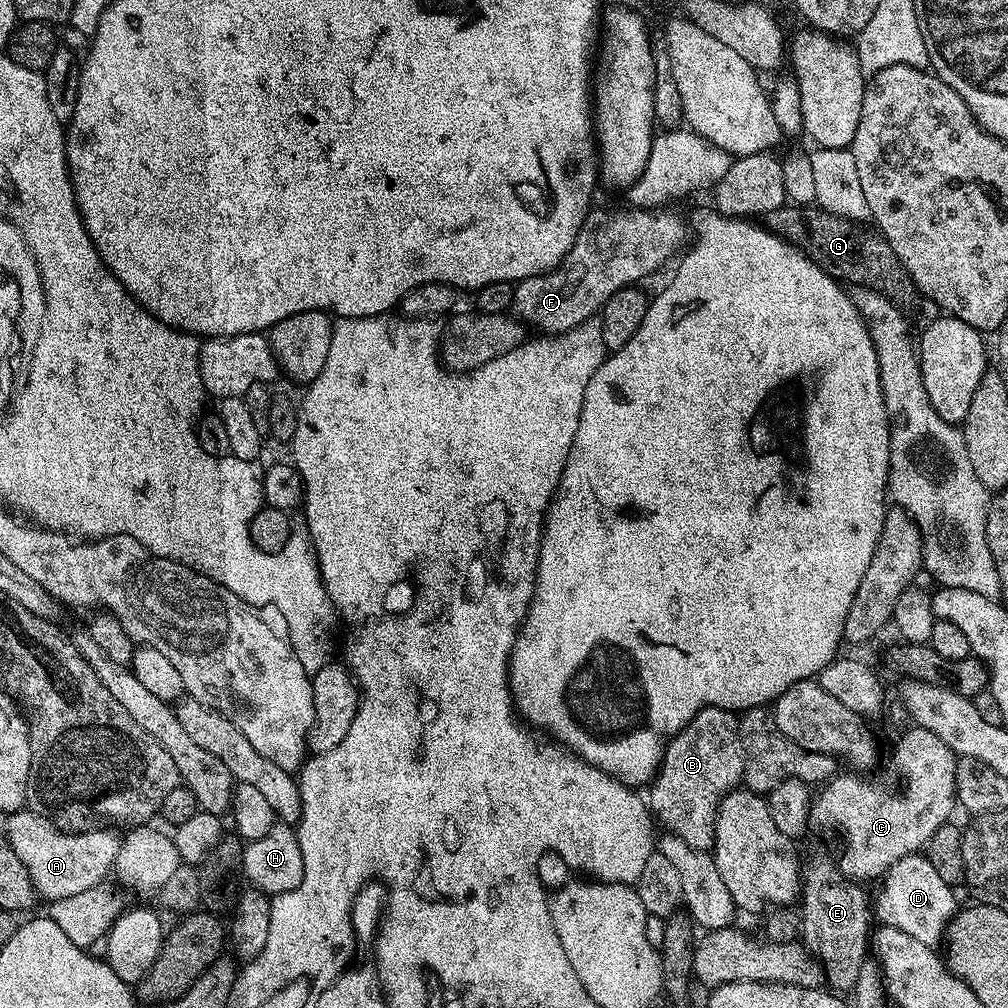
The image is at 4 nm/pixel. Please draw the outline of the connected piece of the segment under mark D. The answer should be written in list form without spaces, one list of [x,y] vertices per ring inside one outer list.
[[[927,855],[907,856],[894,866],[890,866],[882,877],[884,885],[880,888],[876,900],[874,896],[874,916],[881,925],[889,924],[902,934],[910,934],[910,938],[918,938],[918,942],[926,942],[926,946],[936,948],[945,939],[946,925],[950,923],[958,911],[954,888],[941,877],[928,861]]]

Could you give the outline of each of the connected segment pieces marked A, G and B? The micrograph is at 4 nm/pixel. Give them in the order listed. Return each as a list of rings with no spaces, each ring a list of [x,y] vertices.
[[[21,810],[11,813],[7,817],[6,827],[8,830],[8,841],[22,866],[28,868],[28,873],[32,879],[32,884],[36,887],[37,897],[46,898],[45,901],[51,902],[70,898],[70,894],[82,894],[82,890],[101,887],[104,880],[115,869],[116,855],[119,852],[121,837],[115,836],[113,829],[108,826],[97,826],[87,832],[69,832],[59,826],[46,816],[39,816],[31,810]]]
[[[785,206],[767,213],[762,223],[769,232],[781,236],[787,244],[794,245],[821,270],[830,273],[841,282],[849,280],[852,286],[875,288],[888,299],[895,301],[896,292],[900,292],[900,288],[908,288],[908,292],[917,292],[915,284],[898,262],[894,250],[890,250],[879,231],[863,223],[847,220],[838,214],[830,214],[819,206]]]
[[[704,708],[668,741],[660,771],[647,789],[646,803],[671,835],[682,838],[691,848],[708,850],[716,843],[716,811],[722,798],[736,791],[743,779],[744,754],[737,715],[731,709]]]

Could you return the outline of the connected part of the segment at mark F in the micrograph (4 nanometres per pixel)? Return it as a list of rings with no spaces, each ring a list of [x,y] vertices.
[[[625,207],[621,212],[589,211],[564,261],[541,276],[531,276],[515,285],[511,311],[525,325],[533,324],[544,334],[569,332],[597,315],[618,290],[644,282],[640,280],[658,271],[679,250],[684,230],[686,234],[684,216],[662,212],[666,210]]]

